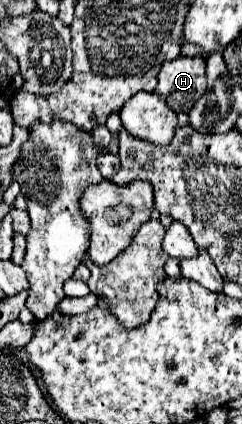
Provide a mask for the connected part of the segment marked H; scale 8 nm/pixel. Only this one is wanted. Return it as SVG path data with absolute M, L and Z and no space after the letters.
M180 56L164 62L158 74L156 94L164 96L168 108L174 112L190 112L196 100L206 92L206 66L204 58Z

